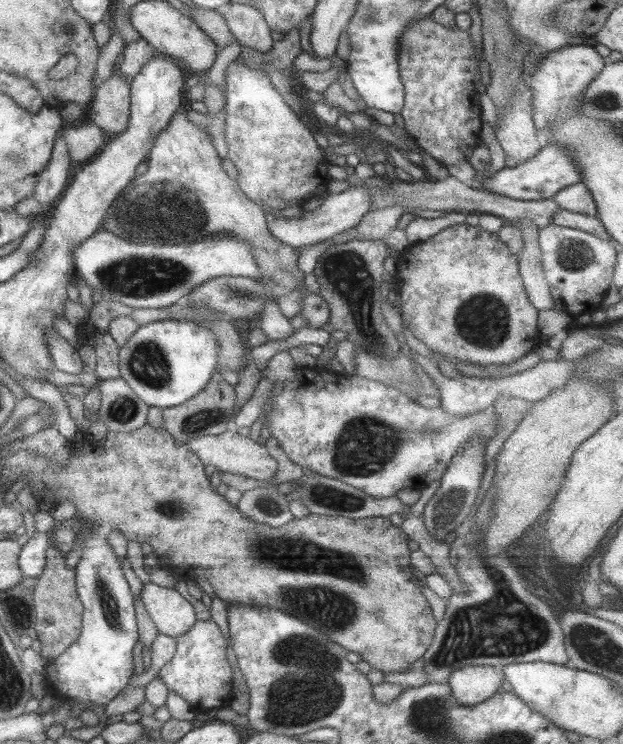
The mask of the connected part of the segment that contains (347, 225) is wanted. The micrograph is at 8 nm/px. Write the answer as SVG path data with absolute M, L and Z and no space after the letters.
M363 184L361 187L351 187L338 194L326 191L319 201L306 207L302 218L269 219L267 227L271 235L280 242L292 247L308 247L336 237L356 226L362 218L372 211L371 192Z

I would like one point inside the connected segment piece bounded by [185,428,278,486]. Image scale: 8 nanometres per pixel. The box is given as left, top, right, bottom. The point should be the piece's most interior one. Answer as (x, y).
(230, 452)

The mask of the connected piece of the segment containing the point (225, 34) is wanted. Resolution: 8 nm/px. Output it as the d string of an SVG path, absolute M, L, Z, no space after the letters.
M186 6L185 13L194 19L199 27L219 46L220 50L235 40L228 23L220 10L207 10L198 6Z

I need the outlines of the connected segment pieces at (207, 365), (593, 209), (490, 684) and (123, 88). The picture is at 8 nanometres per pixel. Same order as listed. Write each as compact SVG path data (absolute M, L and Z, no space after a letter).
M166 319L150 322L138 330L119 348L119 369L122 377L142 402L160 409L184 404L206 388L216 372L220 343L213 332L194 321Z
M580 181L563 188L553 196L553 199L560 209L597 217L597 207L592 193Z
M468 665L452 672L448 686L460 704L475 705L501 691L505 679L505 672L496 667Z
M114 72L112 77L95 87L90 120L102 130L117 136L129 125L131 113L131 81Z

